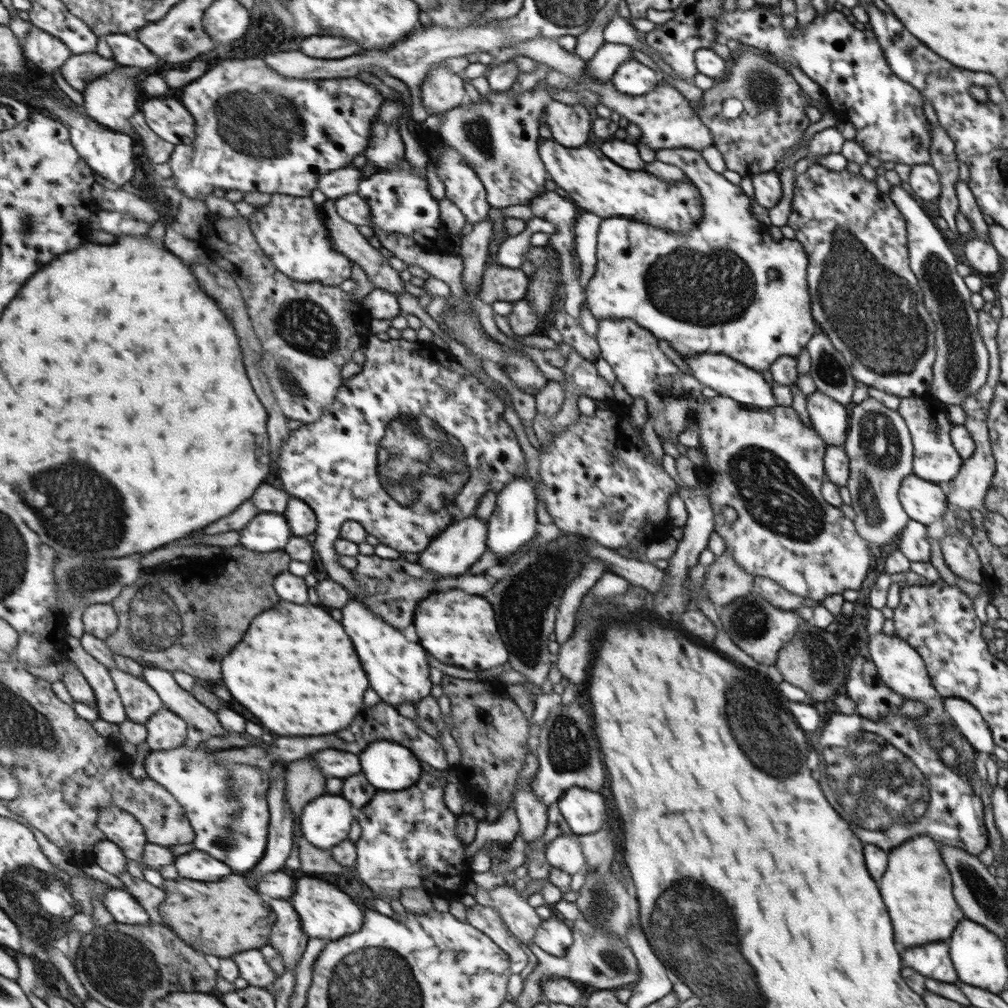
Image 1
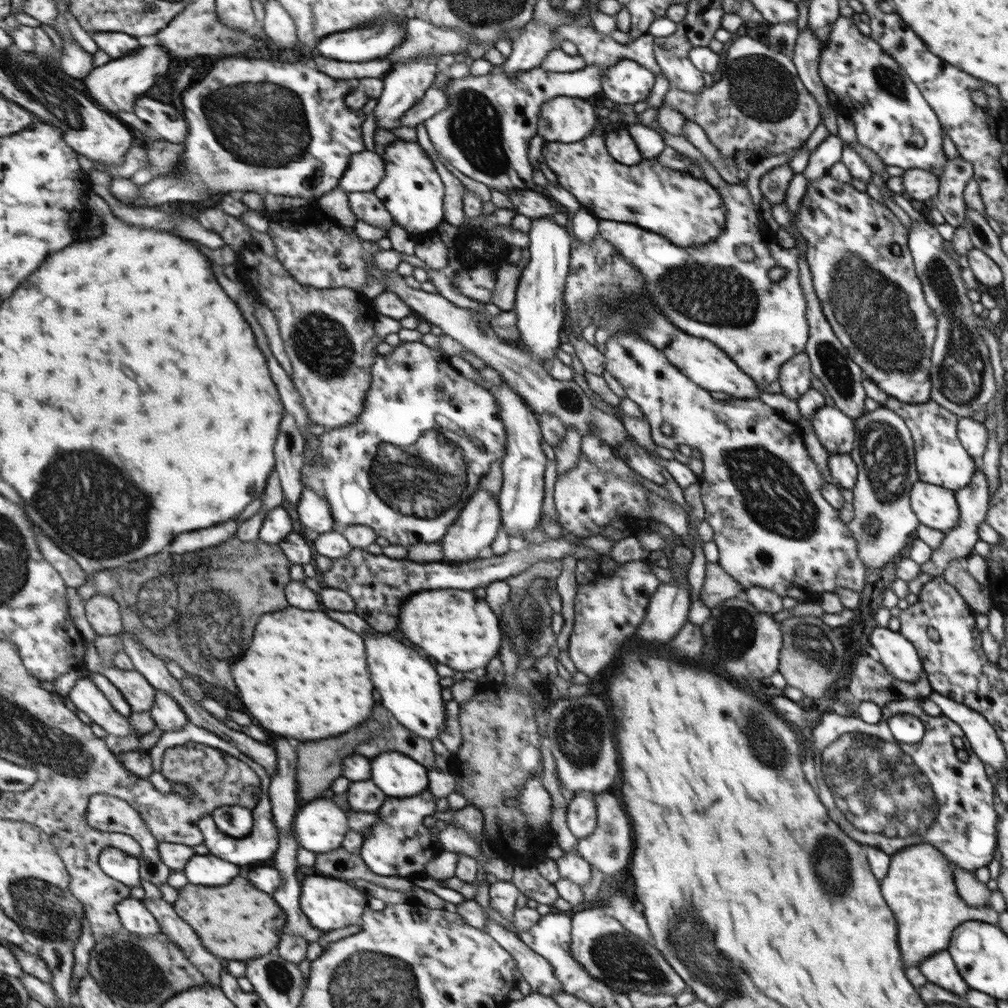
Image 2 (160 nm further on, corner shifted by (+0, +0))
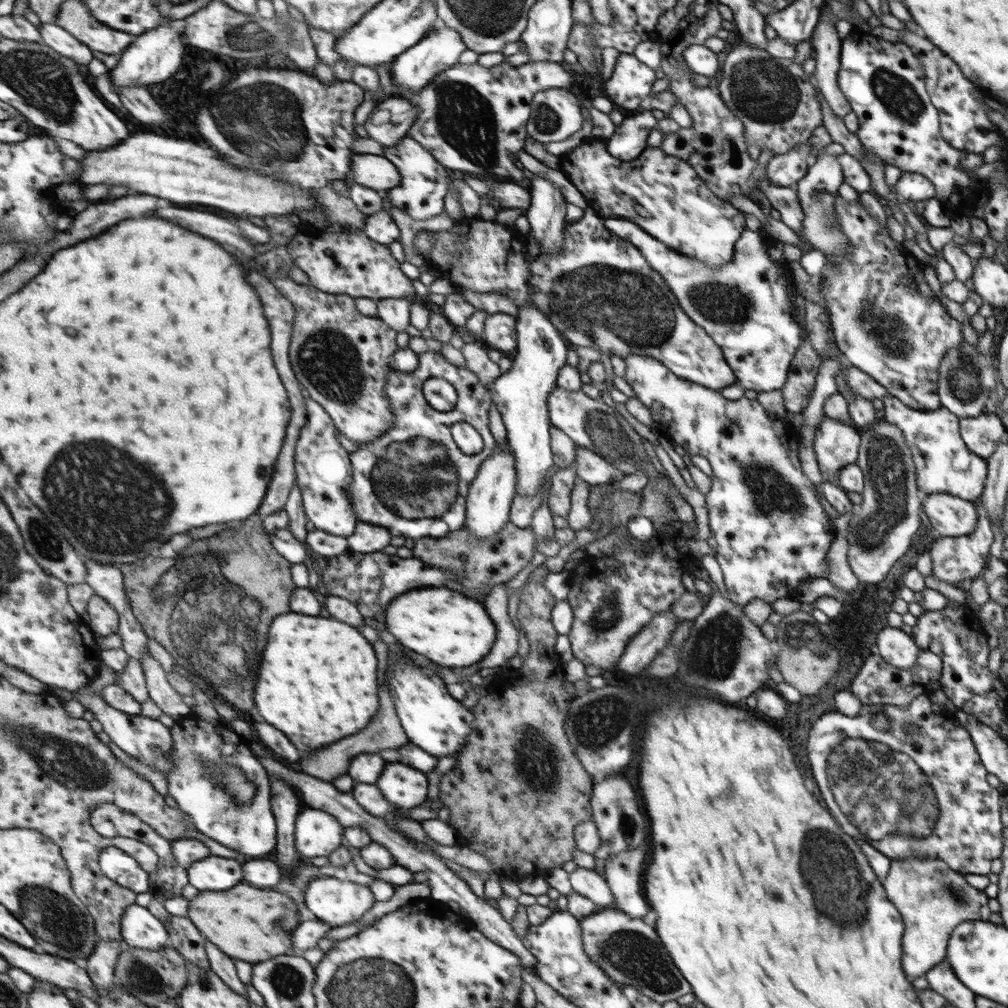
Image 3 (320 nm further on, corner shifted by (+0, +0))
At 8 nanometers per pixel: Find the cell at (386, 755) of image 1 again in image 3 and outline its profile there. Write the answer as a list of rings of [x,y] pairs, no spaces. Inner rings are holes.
[[[389,764],[377,786],[394,808],[423,808],[429,798],[429,778],[408,764]]]

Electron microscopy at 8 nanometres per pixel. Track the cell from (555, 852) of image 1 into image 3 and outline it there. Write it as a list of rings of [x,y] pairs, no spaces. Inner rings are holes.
[[[577,867],[568,874],[572,892],[588,898],[598,908],[613,906],[614,896],[609,890],[607,880],[595,873],[593,869]]]

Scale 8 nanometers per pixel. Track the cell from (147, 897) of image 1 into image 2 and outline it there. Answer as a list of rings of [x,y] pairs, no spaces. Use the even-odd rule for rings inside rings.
[[[162,897],[155,901],[143,899],[143,902],[160,922],[162,932],[182,948],[185,956],[205,975],[208,982],[220,985],[224,960],[219,960],[203,946],[197,932],[177,914],[174,905]]]

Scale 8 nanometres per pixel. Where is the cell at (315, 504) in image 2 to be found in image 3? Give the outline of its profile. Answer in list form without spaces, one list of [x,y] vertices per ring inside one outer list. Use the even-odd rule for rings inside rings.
[[[306,399],[308,419],[301,429],[301,434],[296,446],[296,473],[298,474],[298,487],[301,489],[306,515],[313,525],[328,534],[351,537],[357,528],[358,514],[352,501],[350,484],[354,479],[354,466],[352,456],[339,442],[337,432],[340,430],[333,422],[332,416],[325,407],[315,399]]]

